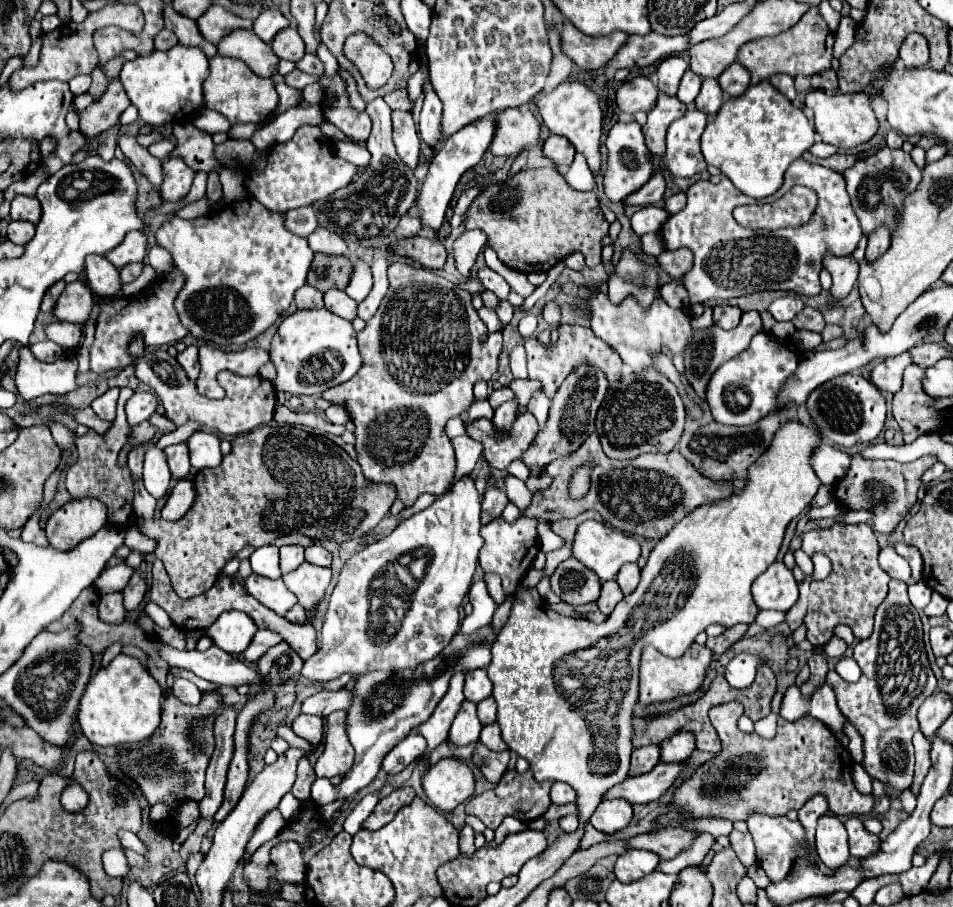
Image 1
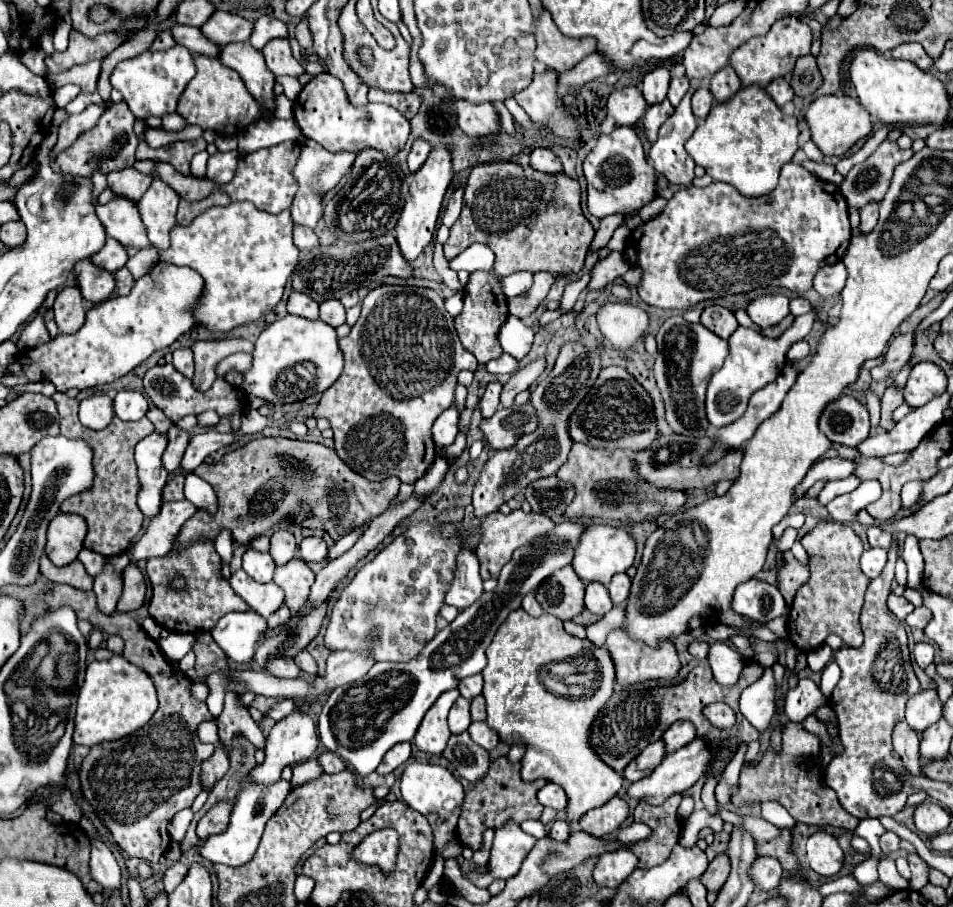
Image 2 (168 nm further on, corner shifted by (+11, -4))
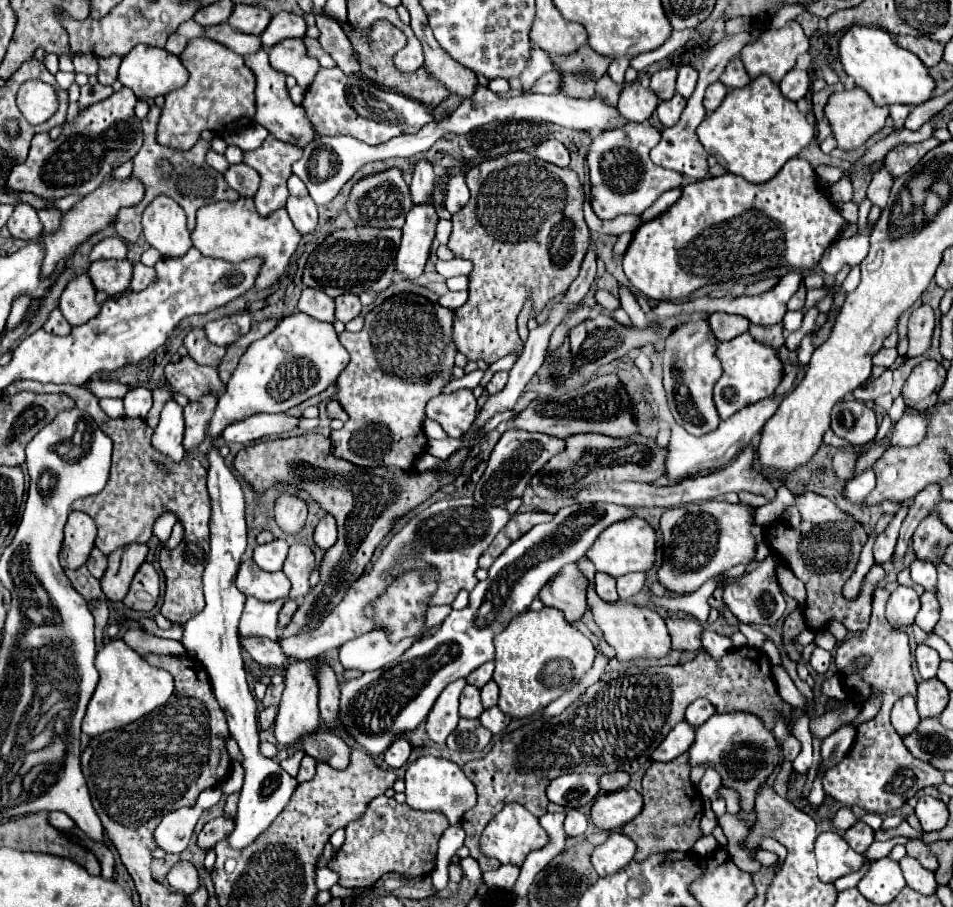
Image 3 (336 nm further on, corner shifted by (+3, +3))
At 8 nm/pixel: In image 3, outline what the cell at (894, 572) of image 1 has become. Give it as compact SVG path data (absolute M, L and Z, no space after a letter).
M904 505L904 509L900 509L900 513L896 513L896 517L890 521L886 531L876 537L876 545L874 545L876 563L886 563L892 557L894 547L896 547L896 539L898 539L898 531L900 531L900 523L904 521L904 517L908 513L908 507L910 505Z

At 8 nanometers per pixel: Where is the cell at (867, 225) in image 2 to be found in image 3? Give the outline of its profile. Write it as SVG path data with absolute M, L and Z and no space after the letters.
M878 171L872 175L872 181L870 181L870 187L868 187L868 199L872 201L872 205L878 205L880 209L884 209L886 201L888 201L888 193L890 193L890 187L892 187L892 177L886 173L886 171Z

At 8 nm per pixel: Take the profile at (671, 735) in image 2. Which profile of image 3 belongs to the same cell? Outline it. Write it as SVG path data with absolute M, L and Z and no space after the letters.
M696 699L692 705L688 705L686 709L686 721L696 729L700 727L708 717L712 717L716 713L714 705L706 699Z

